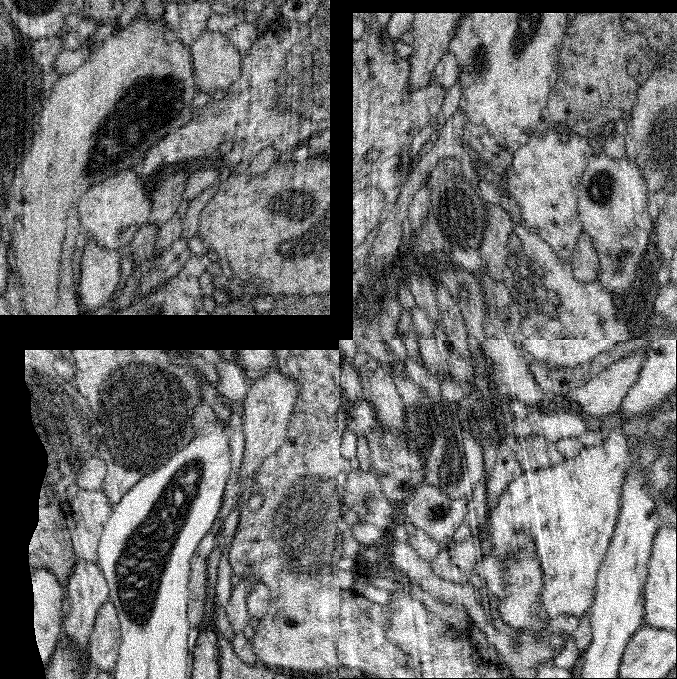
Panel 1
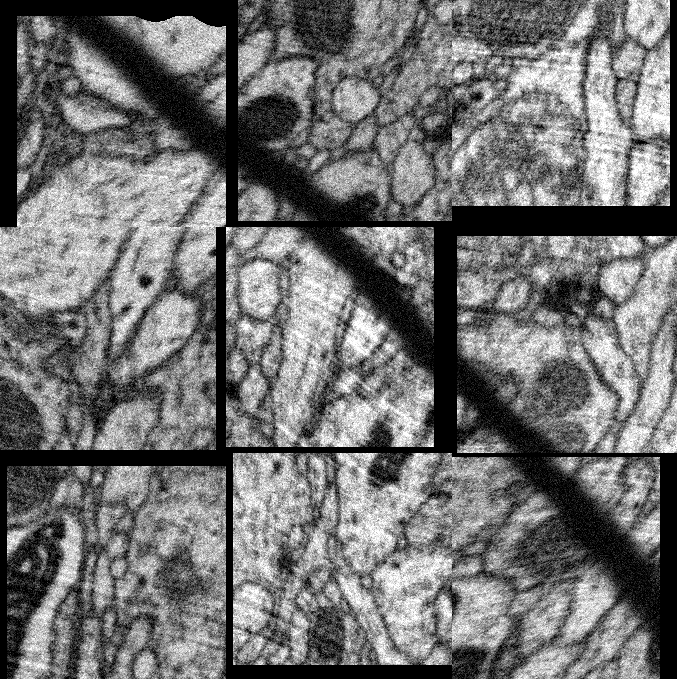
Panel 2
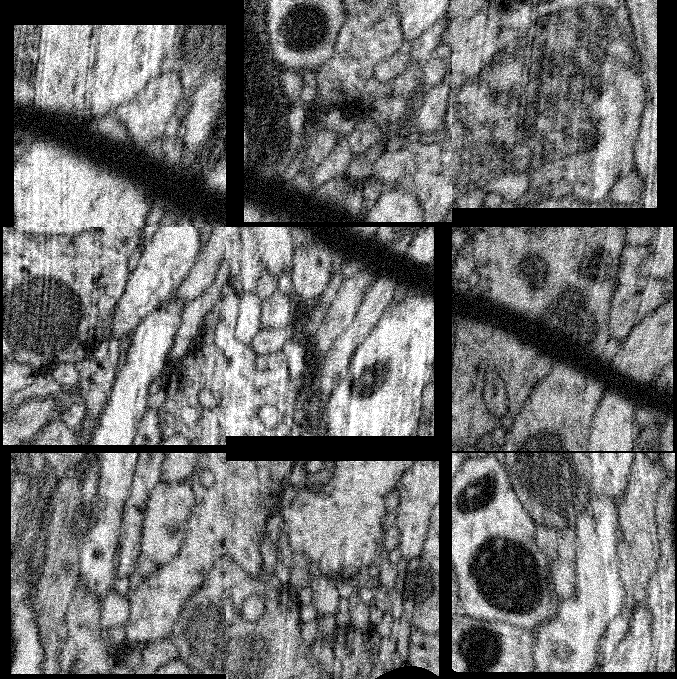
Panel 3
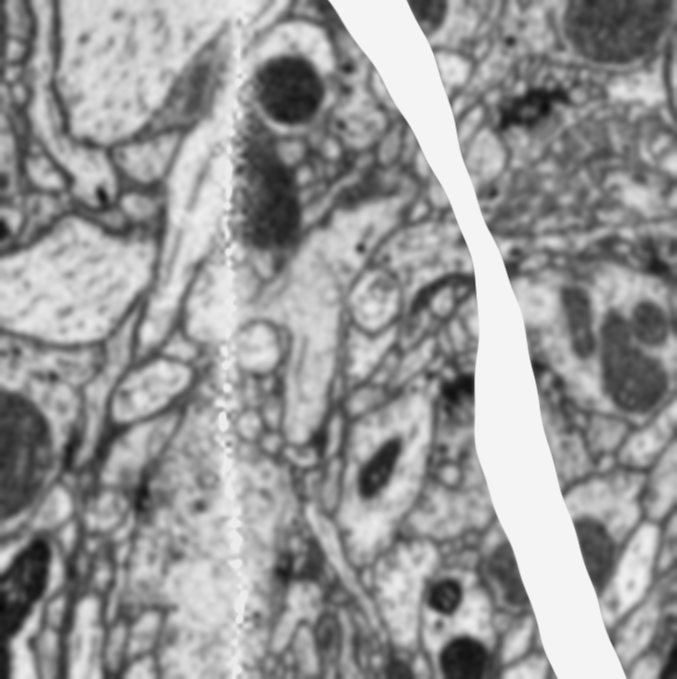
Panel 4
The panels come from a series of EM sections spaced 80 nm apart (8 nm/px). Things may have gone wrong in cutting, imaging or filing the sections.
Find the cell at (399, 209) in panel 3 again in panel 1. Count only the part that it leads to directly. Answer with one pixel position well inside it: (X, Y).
(112, 212)

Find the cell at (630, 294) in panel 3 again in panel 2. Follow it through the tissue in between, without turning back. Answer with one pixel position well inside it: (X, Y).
(602, 340)

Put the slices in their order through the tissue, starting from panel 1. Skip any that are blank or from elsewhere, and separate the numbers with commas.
1, 2, 4, 3

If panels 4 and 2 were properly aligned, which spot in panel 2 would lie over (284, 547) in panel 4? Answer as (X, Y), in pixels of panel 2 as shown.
(287, 538)

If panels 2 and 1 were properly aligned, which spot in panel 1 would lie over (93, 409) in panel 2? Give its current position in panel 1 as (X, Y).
(240, 365)

